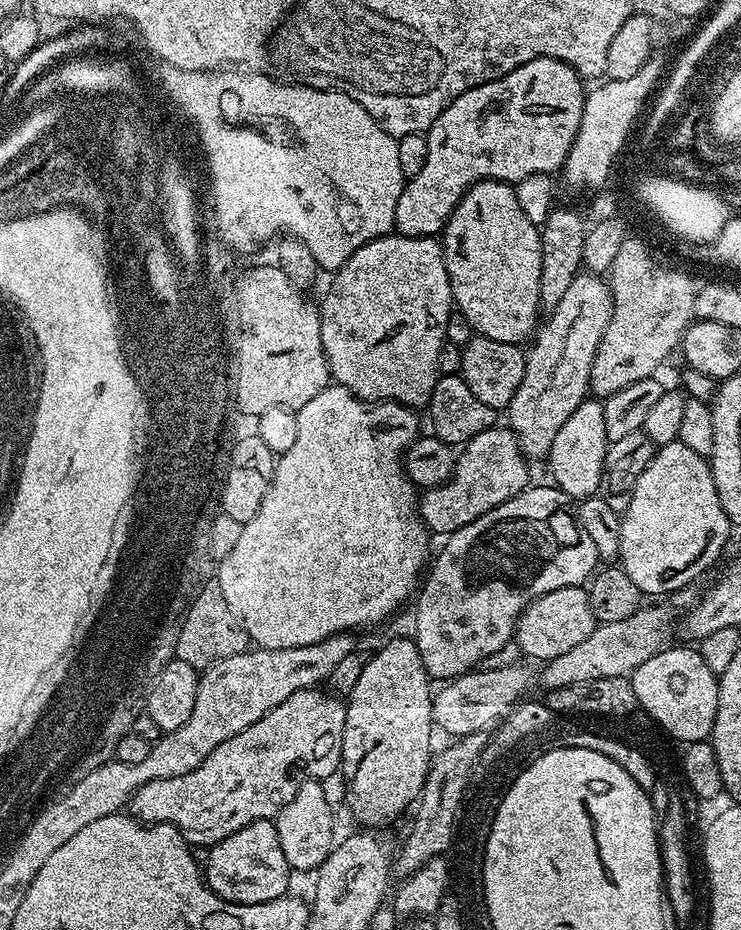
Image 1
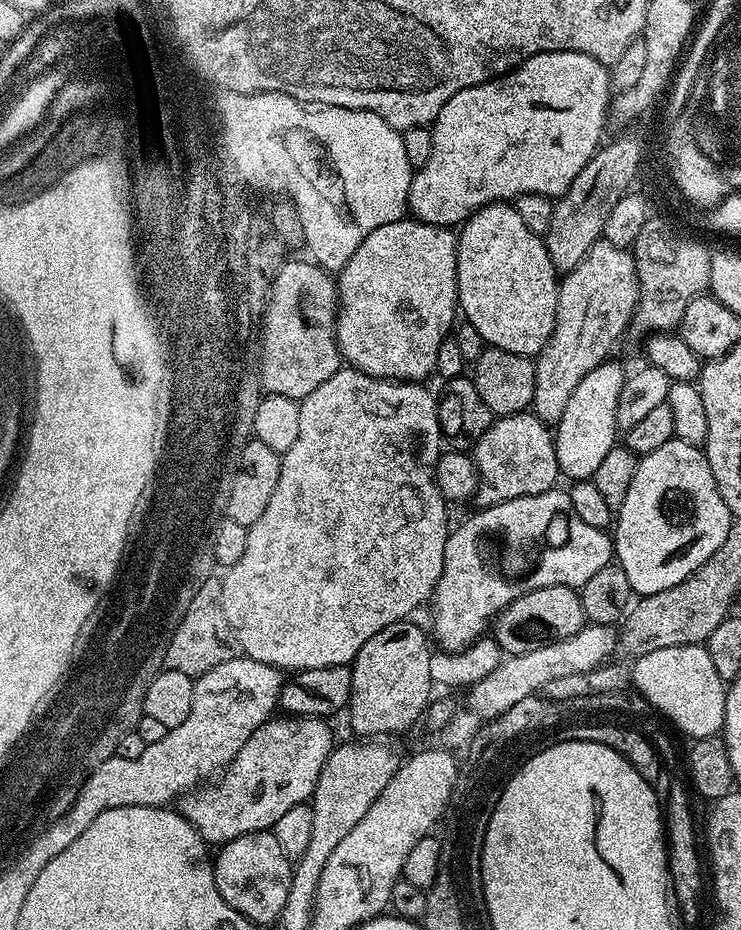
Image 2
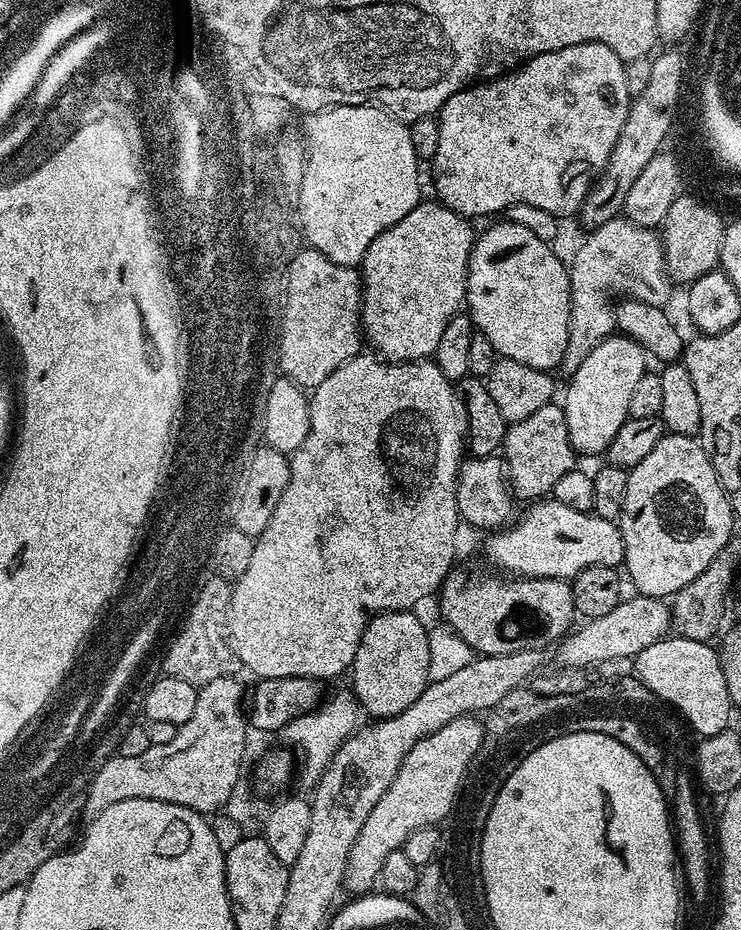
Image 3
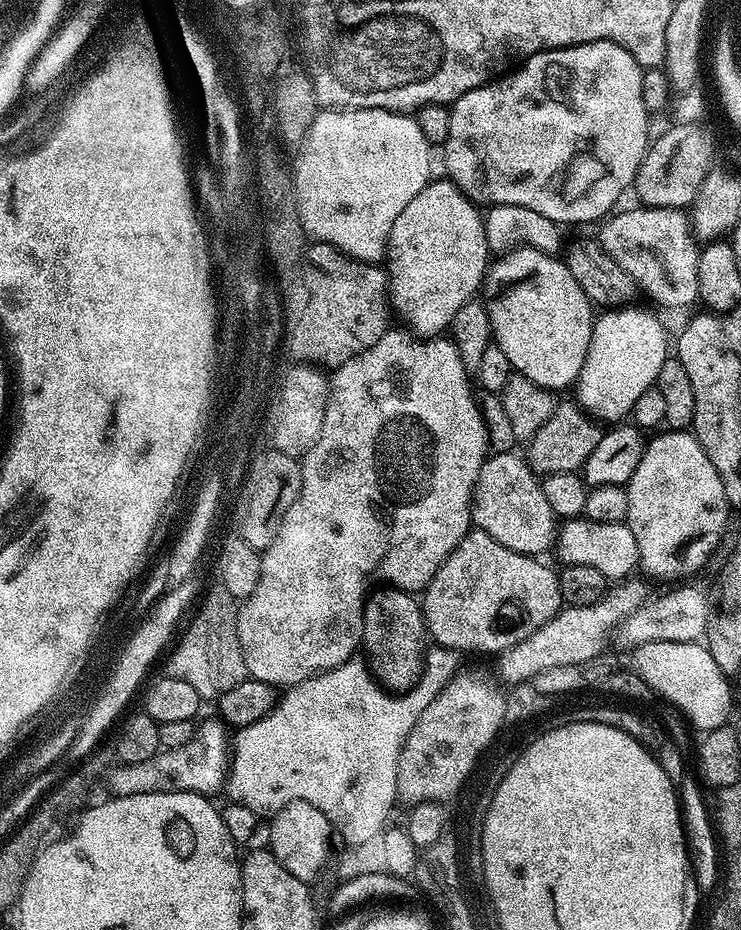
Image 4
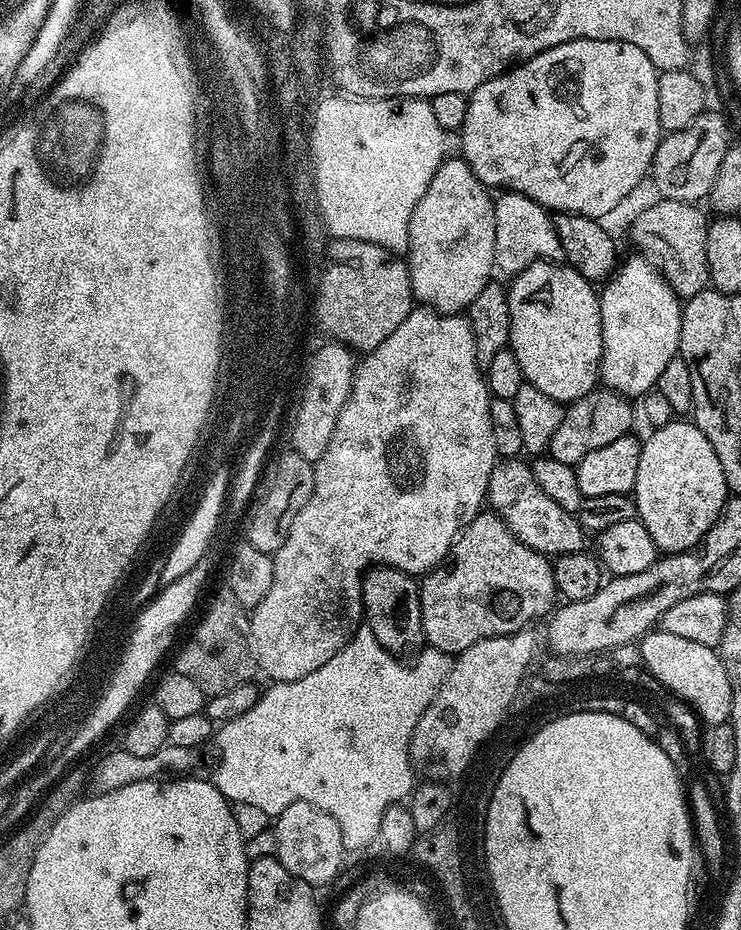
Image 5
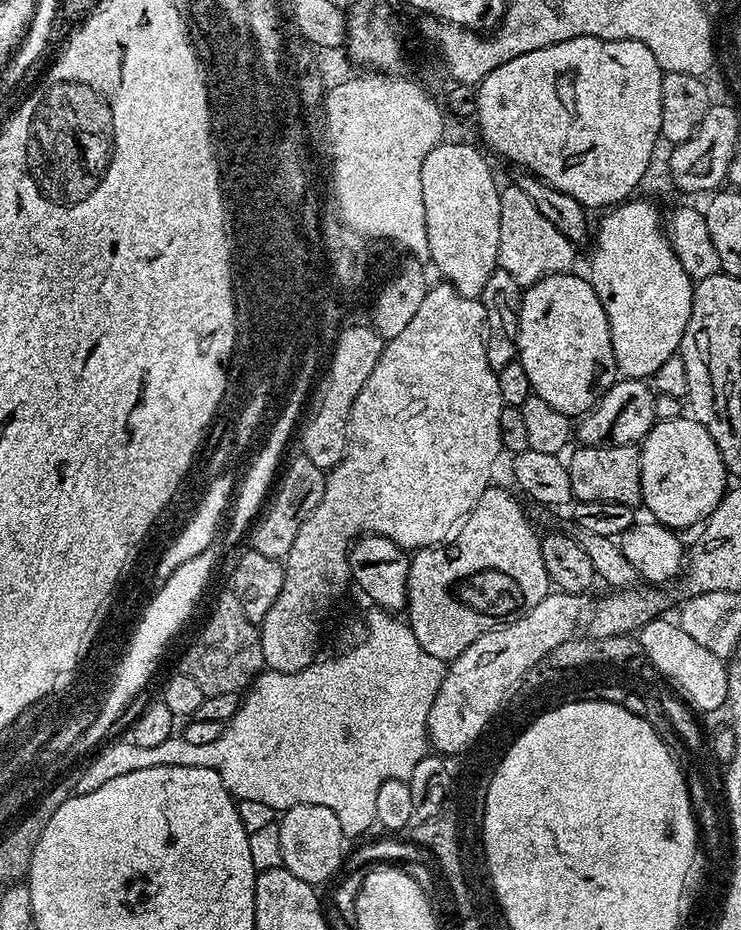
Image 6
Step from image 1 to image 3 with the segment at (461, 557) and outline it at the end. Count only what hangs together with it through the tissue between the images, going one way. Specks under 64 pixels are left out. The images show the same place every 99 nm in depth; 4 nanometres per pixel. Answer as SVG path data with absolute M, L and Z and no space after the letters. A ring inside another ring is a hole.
M541 498L529 503L520 521L493 531L484 544L484 552L493 569L516 578L554 578L571 581L590 566L616 568L624 563L624 543L613 521L592 512L570 510L562 502Z

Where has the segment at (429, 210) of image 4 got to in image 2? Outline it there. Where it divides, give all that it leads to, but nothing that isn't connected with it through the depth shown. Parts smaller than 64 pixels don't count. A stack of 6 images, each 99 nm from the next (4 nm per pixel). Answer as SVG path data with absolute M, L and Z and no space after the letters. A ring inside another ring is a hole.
M401 218L388 225L380 225L361 245L354 250L353 256L338 272L339 307L336 310L336 338L341 357L351 367L357 368L380 380L399 380L401 382L424 382L428 375L436 372L438 350L444 340L449 339L458 320L458 297L456 295L456 242L458 236L452 228L439 228L415 218Z

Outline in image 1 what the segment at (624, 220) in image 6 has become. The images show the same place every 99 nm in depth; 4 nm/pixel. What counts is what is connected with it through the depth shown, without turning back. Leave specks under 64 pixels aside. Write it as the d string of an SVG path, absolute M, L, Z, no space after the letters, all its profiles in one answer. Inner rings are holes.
M596 398L584 399L578 410L574 410L574 414L566 418L562 430L558 430L548 451L546 463L552 471L551 483L576 502L597 495L609 443L606 438L603 403Z

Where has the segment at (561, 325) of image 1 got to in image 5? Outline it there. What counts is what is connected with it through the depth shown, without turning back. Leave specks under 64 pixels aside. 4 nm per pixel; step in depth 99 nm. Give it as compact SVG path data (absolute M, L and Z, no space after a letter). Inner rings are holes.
M659 199L634 218L630 239L637 253L643 254L664 276L677 296L687 298L709 287L706 266L706 230L709 217L695 203Z

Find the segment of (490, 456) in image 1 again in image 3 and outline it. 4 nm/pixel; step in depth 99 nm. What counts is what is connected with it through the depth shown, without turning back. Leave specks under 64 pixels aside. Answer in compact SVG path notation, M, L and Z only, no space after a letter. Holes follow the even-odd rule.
M559 403L542 406L530 418L524 418L517 424L509 424L502 445L506 457L508 483L515 495L524 502L535 502L551 493L554 482L562 474L577 467L578 454L572 449L570 430L566 430L566 414Z

